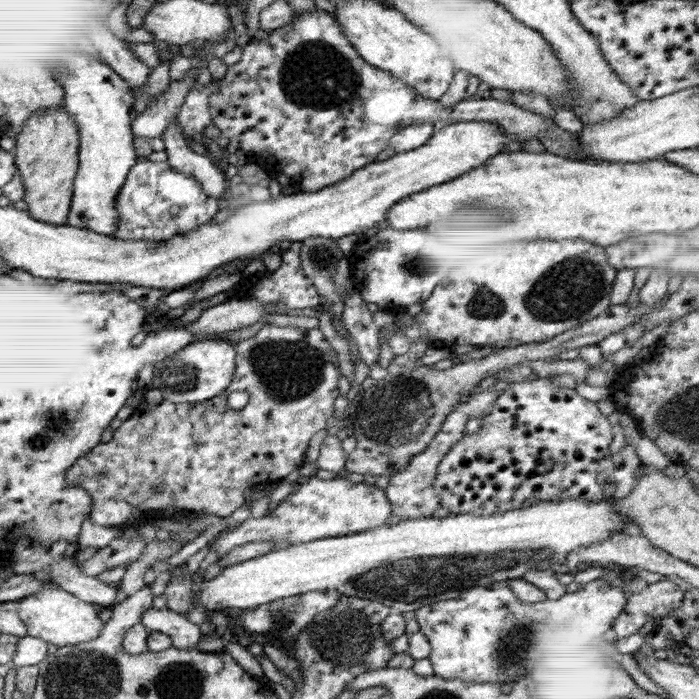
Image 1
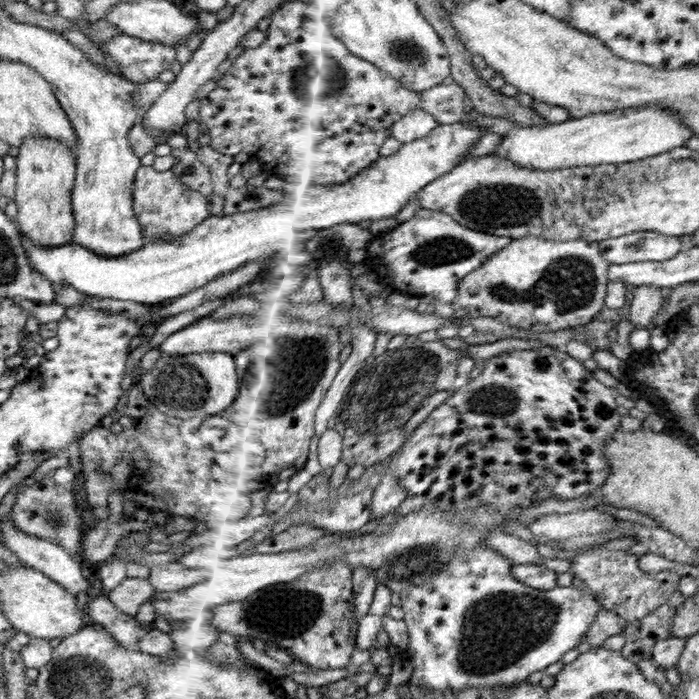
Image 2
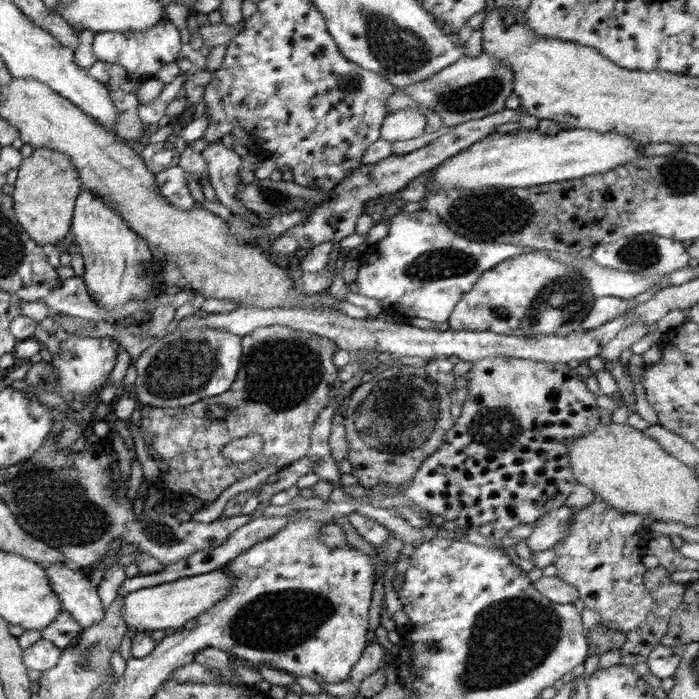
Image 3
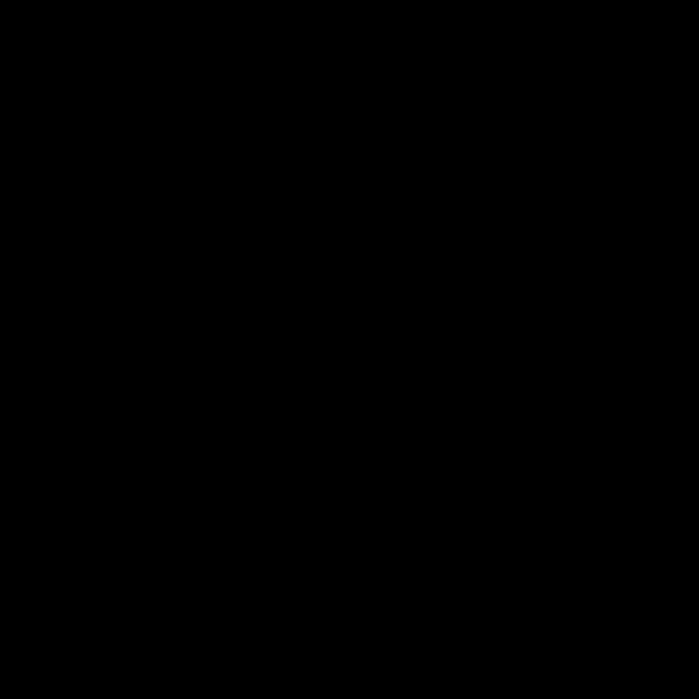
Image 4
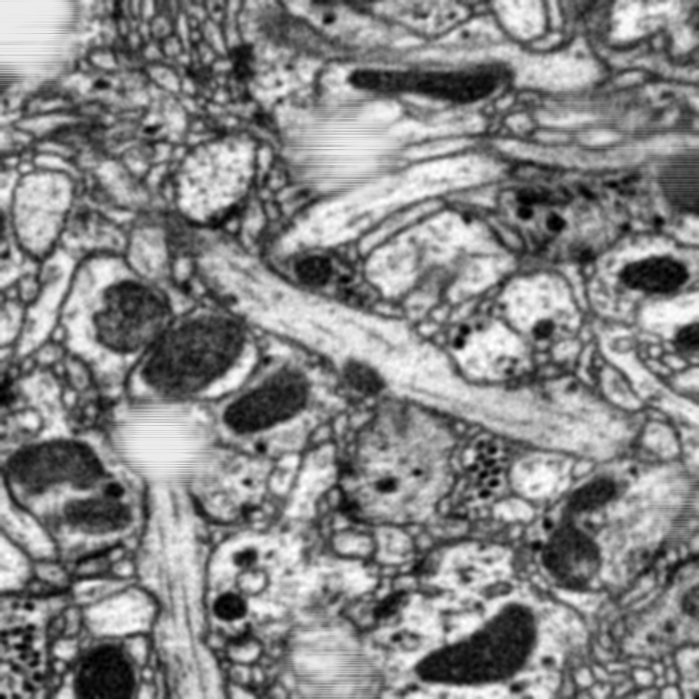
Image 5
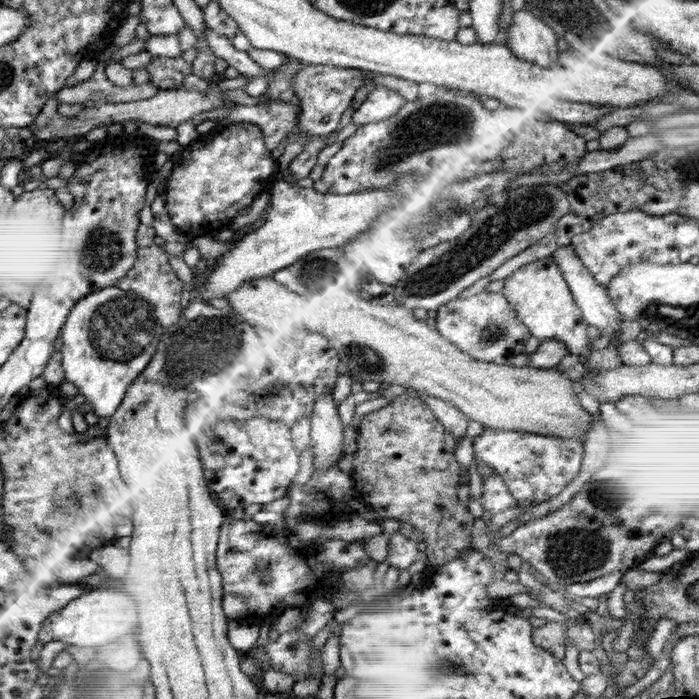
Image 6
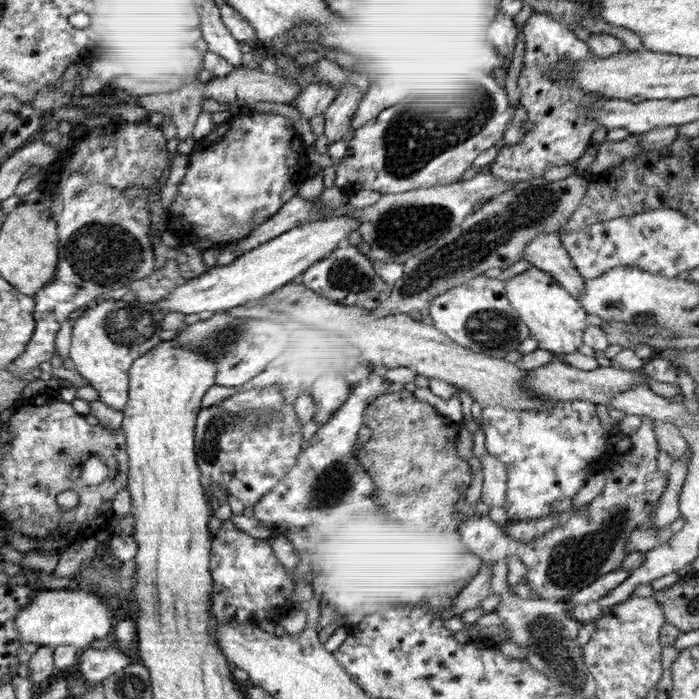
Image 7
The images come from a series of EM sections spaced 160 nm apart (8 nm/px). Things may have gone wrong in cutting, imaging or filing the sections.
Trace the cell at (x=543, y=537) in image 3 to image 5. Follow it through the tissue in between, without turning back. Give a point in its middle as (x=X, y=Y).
(x=512, y=509)

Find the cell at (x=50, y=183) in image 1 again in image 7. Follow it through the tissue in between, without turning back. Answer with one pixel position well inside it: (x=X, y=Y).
(x=27, y=255)

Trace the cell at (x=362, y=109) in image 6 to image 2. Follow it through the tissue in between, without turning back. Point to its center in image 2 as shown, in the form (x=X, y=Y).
(x=417, y=125)

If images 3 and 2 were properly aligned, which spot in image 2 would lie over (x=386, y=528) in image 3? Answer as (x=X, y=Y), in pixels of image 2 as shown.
(x=374, y=514)

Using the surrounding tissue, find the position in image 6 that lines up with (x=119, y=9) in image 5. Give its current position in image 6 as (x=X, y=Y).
(x=116, y=11)

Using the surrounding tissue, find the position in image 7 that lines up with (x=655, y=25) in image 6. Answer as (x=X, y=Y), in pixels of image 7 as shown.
(x=645, y=15)

